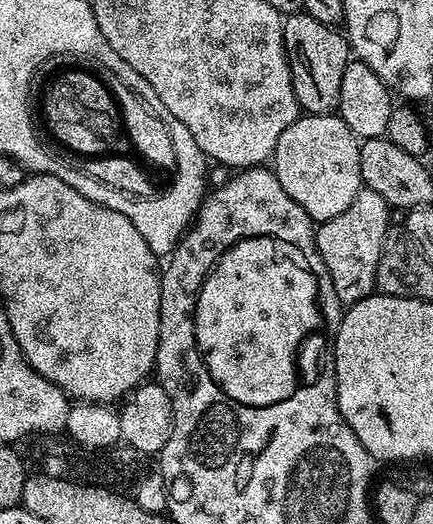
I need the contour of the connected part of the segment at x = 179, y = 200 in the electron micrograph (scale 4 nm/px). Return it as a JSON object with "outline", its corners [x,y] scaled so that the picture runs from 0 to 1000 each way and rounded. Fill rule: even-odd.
{"outline":[[[296,124],[293,151],[284,158],[381,235],[400,269],[406,294],[406,315],[400,324],[402,365],[395,365],[395,372],[386,372],[386,403],[381,403],[381,384],[353,387],[349,403],[326,403],[326,391],[316,391],[316,387],[312,391],[303,387],[289,399],[289,414],[298,414],[298,422],[307,422],[307,431],[316,435],[316,445],[326,445],[326,452],[335,452],[335,468],[344,468],[344,475],[353,475],[360,490],[386,490],[413,466],[413,458],[432,447],[450,412],[460,408],[460,397],[469,393],[473,374],[483,365],[483,355],[478,357],[483,305],[464,284],[464,277],[455,277],[455,269],[446,269],[446,254],[436,254],[436,244],[418,229],[400,223],[400,216],[372,195],[372,185],[363,185],[363,170],[353,170],[353,162],[344,162],[344,155],[335,155],[335,147],[326,147],[326,139],[316,139],[316,132],[307,132],[307,124]]]}

